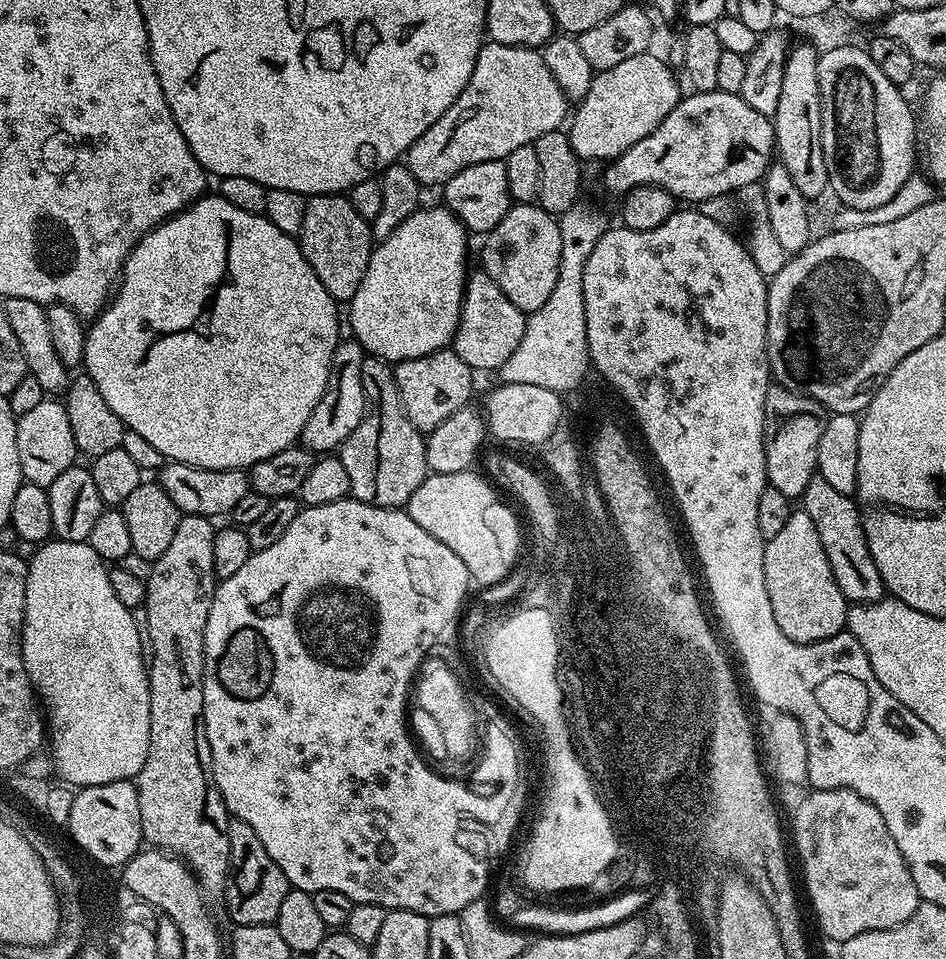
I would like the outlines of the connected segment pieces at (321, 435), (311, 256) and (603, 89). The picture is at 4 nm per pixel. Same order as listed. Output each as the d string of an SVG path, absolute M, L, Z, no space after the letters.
M355 338L341 339L334 350L334 358L330 358L330 374L326 390L314 406L314 414L306 421L303 447L313 454L332 454L341 444L358 430L366 411L366 397L362 390L362 362L365 358L364 348Z
M347 195L309 196L307 201L298 237L302 254L306 254L306 262L310 262L329 294L338 302L350 302L358 294L358 286L362 286L362 278L366 278L370 266L374 247L372 225L354 210Z
M651 51L642 54L634 54L627 62L622 62L619 66L610 66L610 70L596 72L592 78L590 90L586 92L583 98L575 105L574 111L570 116L570 125L567 129L570 142L574 146L576 155L581 161L604 160L611 162L616 157L622 155L634 142L642 142L646 134L650 134L674 110L674 106L682 98L680 84L676 81L676 76L671 67L663 59L652 56Z

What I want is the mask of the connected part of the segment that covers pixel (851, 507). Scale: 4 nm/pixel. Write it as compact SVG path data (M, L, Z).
M815 476L800 497L800 503L802 503L802 510L813 518L823 550L826 552L827 561L830 562L830 570L834 573L835 581L844 599L852 604L872 603L883 599L886 589L881 574L874 565L873 556L870 554L855 499L840 494L825 479Z

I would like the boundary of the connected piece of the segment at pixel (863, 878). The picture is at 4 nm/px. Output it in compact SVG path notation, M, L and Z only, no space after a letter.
M818 788L809 791L809 793L809 796L796 808L796 817L792 820L792 836L796 839L797 850L800 851L800 864L804 867L804 880L808 883L808 896L812 899L812 908L816 911L816 920L820 923L821 930L830 939L836 940L835 942L843 942L863 932L893 928L906 922L922 901L918 894L918 886L914 886L914 878L910 878L910 870L898 850L898 842L894 842L894 838L890 838L890 830L886 830L886 822L882 818L882 814L878 814L878 810L869 800L862 798L849 788Z

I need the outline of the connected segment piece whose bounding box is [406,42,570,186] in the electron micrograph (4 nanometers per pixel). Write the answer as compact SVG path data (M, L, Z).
M488 42L480 49L480 57L476 59L474 74L470 74L466 90L462 90L462 94L454 98L450 110L446 110L446 114L442 114L442 118L438 118L438 122L434 122L434 126L430 126L430 130L426 130L426 134L422 134L422 138L418 138L418 142L408 148L406 165L421 186L442 186L447 180L454 178L458 170L466 170L466 166L504 160L514 154L518 146L535 144L542 134L557 131L563 125L560 123L563 120L565 123L569 116L570 101L554 80L554 74L546 70L544 57L537 49Z

